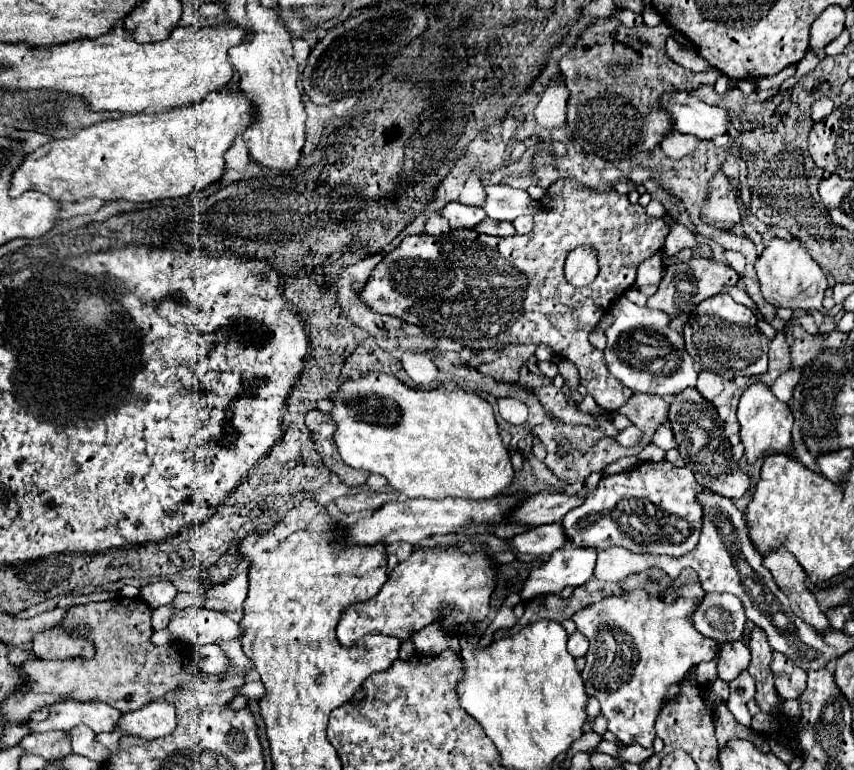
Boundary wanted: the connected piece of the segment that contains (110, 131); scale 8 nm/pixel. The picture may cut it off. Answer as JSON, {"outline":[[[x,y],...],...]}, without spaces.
{"outline":[[[239,89],[209,93],[201,103],[189,107],[177,107],[163,113],[137,113],[125,115],[115,121],[103,121],[81,129],[69,139],[53,139],[33,153],[25,155],[23,163],[13,171],[9,197],[19,197],[23,191],[41,191],[53,201],[75,203],[87,197],[103,201],[155,201],[155,199],[177,199],[201,191],[207,185],[221,179],[225,171],[223,153],[231,147],[235,137],[247,129],[253,121],[253,105]]]}

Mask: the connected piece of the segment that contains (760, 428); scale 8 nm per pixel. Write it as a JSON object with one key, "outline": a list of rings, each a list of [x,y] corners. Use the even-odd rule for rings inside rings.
{"outline":[[[753,383],[743,391],[737,407],[737,417],[741,425],[741,443],[745,445],[749,463],[769,453],[787,453],[787,447],[791,445],[793,413],[789,405],[779,401],[765,383]]]}

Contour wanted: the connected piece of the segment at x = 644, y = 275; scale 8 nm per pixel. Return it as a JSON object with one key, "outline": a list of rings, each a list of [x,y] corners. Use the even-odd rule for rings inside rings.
{"outline":[[[655,253],[653,257],[649,257],[649,261],[643,261],[637,269],[637,279],[635,283],[641,285],[659,285],[661,277],[663,277],[663,265],[661,265],[661,253]]]}

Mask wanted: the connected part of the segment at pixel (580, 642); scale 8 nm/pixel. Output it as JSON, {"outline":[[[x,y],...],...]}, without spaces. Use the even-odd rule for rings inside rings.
{"outline":[[[575,631],[571,637],[569,637],[569,653],[573,657],[583,657],[587,653],[587,637],[581,635],[579,631]]]}

